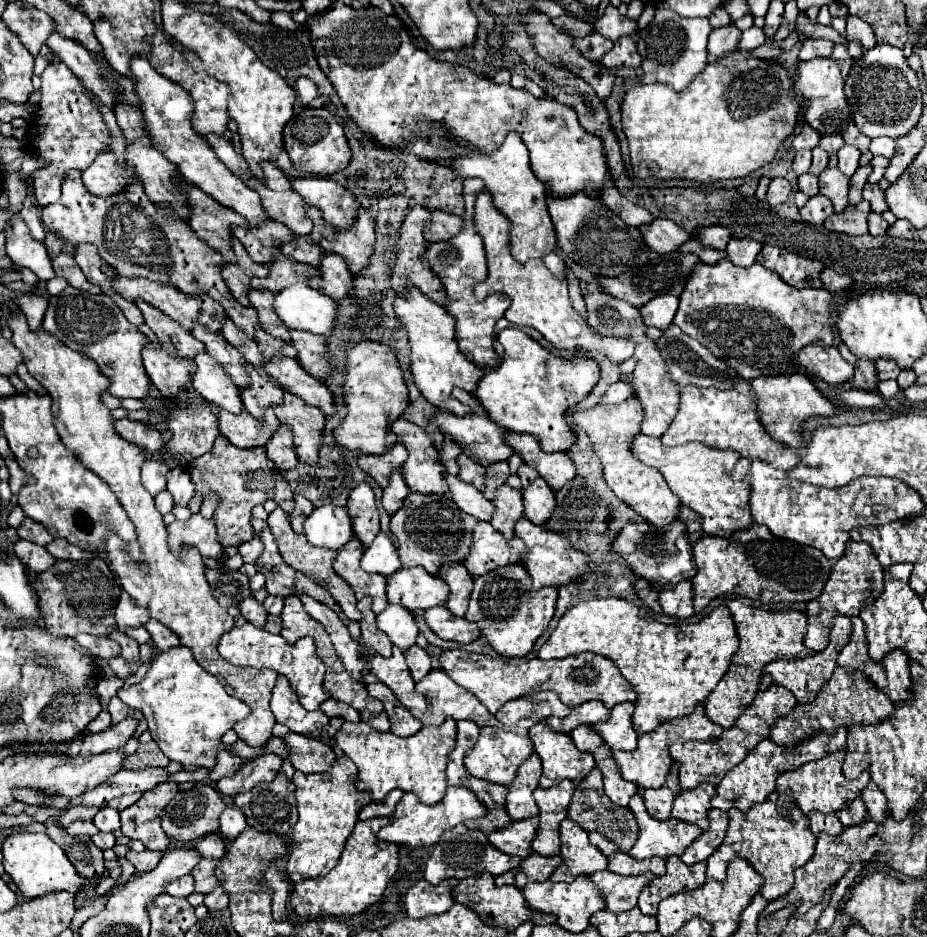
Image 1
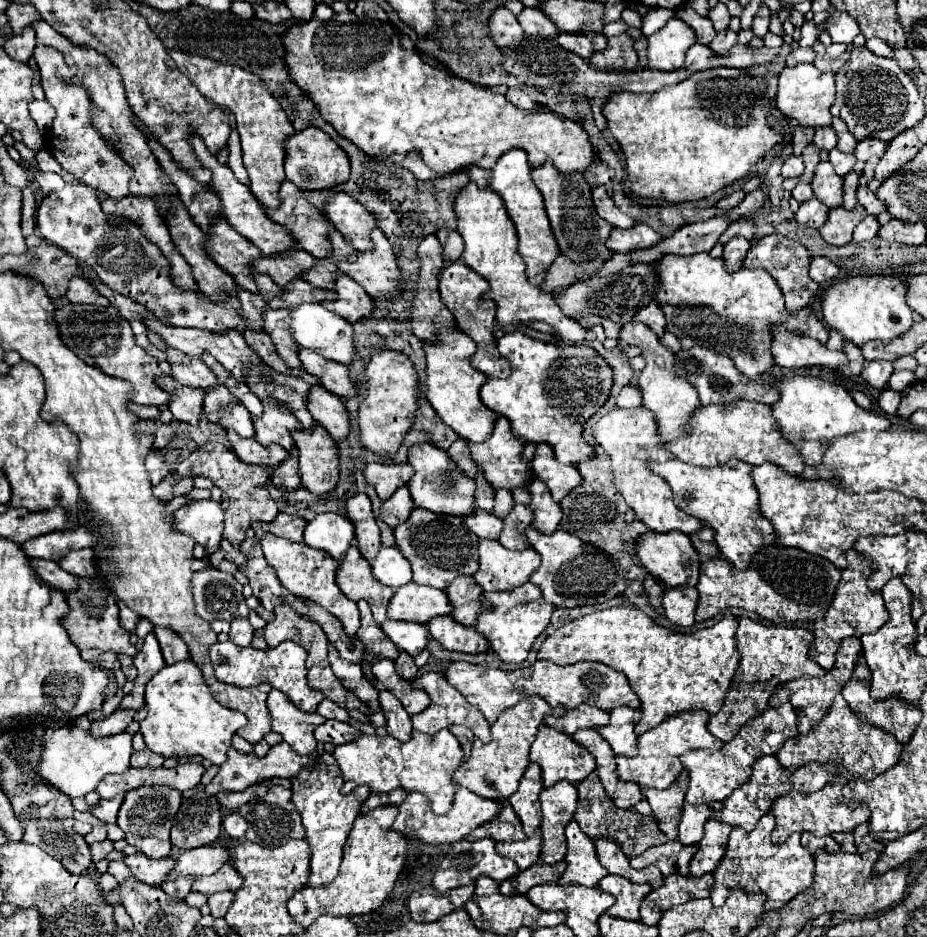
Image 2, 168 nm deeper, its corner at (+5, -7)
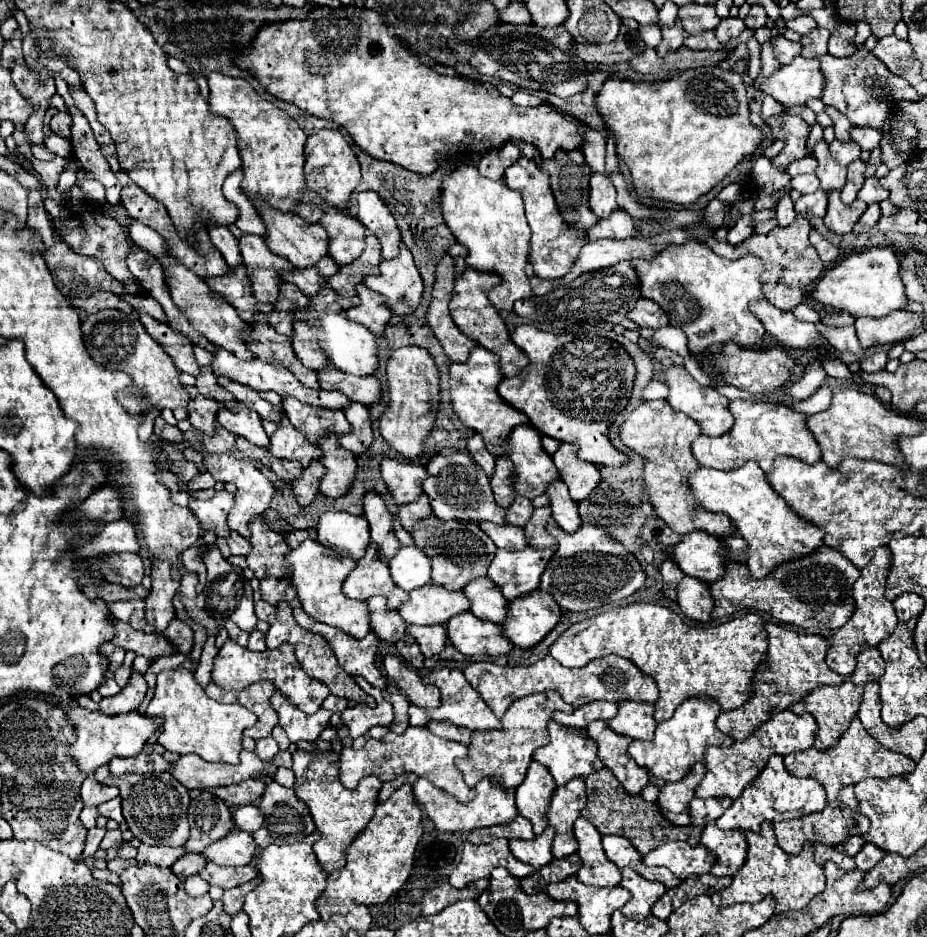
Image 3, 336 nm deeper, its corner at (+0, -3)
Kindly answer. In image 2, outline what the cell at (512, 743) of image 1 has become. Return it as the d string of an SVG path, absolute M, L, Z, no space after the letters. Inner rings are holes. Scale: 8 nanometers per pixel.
M526 697L514 707L506 709L498 721L492 725L492 741L482 743L480 739L474 739L472 745L472 755L468 761L464 761L456 771L454 771L454 783L458 787L466 787L474 791L480 797L488 799L508 799L516 789L518 783L530 763L528 751L530 745L536 737L538 727L542 725L546 715L556 715L562 717L566 713L564 707L550 707L542 697Z

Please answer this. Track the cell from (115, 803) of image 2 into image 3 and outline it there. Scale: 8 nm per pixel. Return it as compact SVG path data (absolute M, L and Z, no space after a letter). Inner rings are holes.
M115 797L115 799L111 799L111 801L105 801L105 803L101 803L97 809L99 809L99 813L101 813L103 817L109 817L109 819L115 819L117 823L123 823L121 797Z

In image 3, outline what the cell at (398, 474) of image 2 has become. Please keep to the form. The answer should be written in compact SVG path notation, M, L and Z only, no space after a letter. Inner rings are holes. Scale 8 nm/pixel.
M383 459L381 477L383 477L389 493L393 495L395 503L403 505L403 503L415 501L423 493L421 483L427 477L427 471L421 465L403 463L397 459Z

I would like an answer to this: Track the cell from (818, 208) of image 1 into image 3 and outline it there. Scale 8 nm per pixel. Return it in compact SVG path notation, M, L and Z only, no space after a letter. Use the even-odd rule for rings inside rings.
M819 189L811 195L801 195L799 201L795 201L795 211L807 213L807 215L813 215L813 217L825 217L825 213L827 213L827 193L823 189Z

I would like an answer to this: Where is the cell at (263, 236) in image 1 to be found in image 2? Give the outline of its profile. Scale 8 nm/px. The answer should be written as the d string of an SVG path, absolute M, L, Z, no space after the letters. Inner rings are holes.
M294 249L290 253L278 255L278 257L260 257L254 261L254 269L256 273L264 273L268 275L276 285L280 285L282 289L286 289L286 285L290 283L290 279L300 277L302 271L310 269L316 265L316 259L306 253L304 249Z

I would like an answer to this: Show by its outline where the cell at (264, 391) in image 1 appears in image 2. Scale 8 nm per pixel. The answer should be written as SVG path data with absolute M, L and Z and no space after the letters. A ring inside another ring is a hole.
M264 401L264 415L254 419L254 429L256 429L254 439L258 443L262 443L262 445L278 443L286 451L290 451L294 447L292 433L300 431L302 425L282 405L278 405L274 401Z

